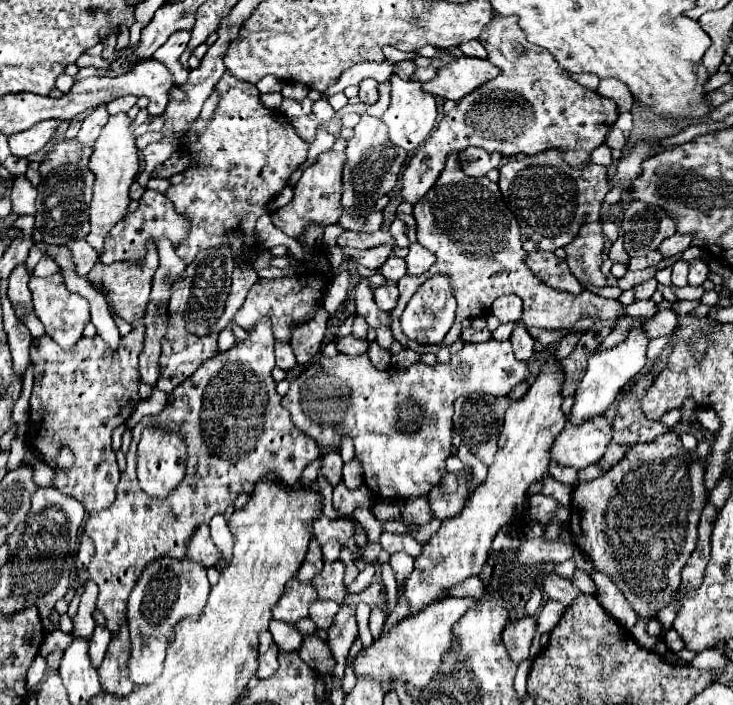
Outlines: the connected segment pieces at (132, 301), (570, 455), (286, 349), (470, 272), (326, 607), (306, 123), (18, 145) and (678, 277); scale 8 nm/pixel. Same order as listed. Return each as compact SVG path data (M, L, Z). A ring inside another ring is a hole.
M149 240L147 242L147 254L143 258L143 262L115 262L111 266L105 266L105 264L95 264L91 268L91 272L87 274L87 280L93 284L93 282L101 282L111 300L113 300L113 306L115 306L115 312L127 320L127 322L135 322L139 318L145 316L147 312L147 304L149 304L149 292L151 292L151 280L153 280L153 274L159 266L159 256L157 256L157 248L155 244Z
M603 416L581 424L565 424L563 432L553 440L551 460L559 466L581 470L599 462L607 442L611 442L611 422Z
M275 342L275 358L277 358L277 368L281 370L291 370L295 366L295 356L287 342Z
M455 156L447 158L447 164L437 178L435 186L413 206L413 216L417 222L417 240L421 246L431 250L437 260L431 270L423 276L403 276L399 280L399 304L393 308L391 330L393 338L403 344L403 334L399 326L399 318L403 308L415 294L415 290L429 280L431 276L445 274L451 278L451 290L457 300L457 320L449 334L445 336L443 344L449 346L459 338L459 324L463 320L473 320L479 316L487 316L495 298L503 294L515 294L523 300L523 324L525 326L539 326L539 328L553 328L553 330L571 330L573 324L581 318L599 318L601 324L607 324L615 330L617 320L625 316L625 306L617 300L601 298L593 292L583 290L579 296L563 294L559 290L547 290L539 278L533 278L531 270L523 258L527 252L521 248L521 234L519 224L511 210L505 206L499 186L489 178L469 178L461 172L459 160Z
M315 600L309 606L309 618L315 622L317 628L327 630L333 624L335 614L339 612L339 608L341 606L337 602L331 602L331 600Z
M302 116L293 120L293 126L297 130L297 134L307 140L307 143L311 144L314 141L314 125L317 125L318 120L315 117Z
M43 120L31 126L31 130L23 130L19 134L9 136L9 148L15 156L27 158L39 148L43 148L59 128L59 120Z
M687 262L673 264L673 286L687 286Z

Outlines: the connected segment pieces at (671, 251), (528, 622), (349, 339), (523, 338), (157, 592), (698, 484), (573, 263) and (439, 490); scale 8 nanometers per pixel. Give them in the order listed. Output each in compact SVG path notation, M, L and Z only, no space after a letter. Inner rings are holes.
M675 234L675 236L671 236L671 238L667 238L667 240L661 242L659 252L663 254L663 258L671 258L671 256L675 256L679 252L685 252L689 248L689 244L691 244L691 236L687 236L687 234Z
M527 616L521 620L513 620L503 630L503 644L515 664L529 658L529 648L535 636L535 618Z
M345 336L345 338L339 338L337 340L337 350L341 354L347 354L347 356L359 356L359 354L365 354L369 348L369 342L367 340L359 340L355 336Z
M517 324L517 328L513 330L511 344L513 344L513 352L515 352L517 360L527 362L533 356L533 344L535 344L535 340L533 340L533 336L527 332L527 328L523 324Z
M159 558L145 568L129 598L131 656L127 668L129 668L129 680L135 686L151 684L161 674L165 660L165 646L173 642L175 626L185 618L197 620L203 612L207 596L209 596L209 580L205 568L191 562L189 558L183 560Z
M667 432L655 442L635 446L635 450L631 450L631 454L627 454L627 458L623 458L615 470L603 476L601 486L599 478L595 478L579 484L573 490L569 530L575 546L593 560L599 572L615 582L639 618L655 618L657 612L665 608L679 590L679 574L695 550L697 524L707 502L703 474L705 466L693 462L693 458L685 454L681 438L675 432Z
M599 220L583 224L575 240L565 246L569 270L583 286L607 284L607 276L601 274L603 246L605 246L605 236L603 236L603 228Z
M467 472L447 474L447 478L443 478L443 482L427 494L429 510L431 510L433 518L445 520L445 518L459 514L459 510L463 510L467 498L469 498L469 480L471 478L473 476Z

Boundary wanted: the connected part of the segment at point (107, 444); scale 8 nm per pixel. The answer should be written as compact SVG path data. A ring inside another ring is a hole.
M133 328L123 340L123 354L109 352L107 344L95 336L95 338L82 337L71 350L63 350L51 338L41 336L33 338L31 342L31 364L35 374L35 386L29 402L29 424L27 424L27 442L29 446L41 454L43 462L49 464L55 470L53 486L61 490L63 494L69 494L83 502L85 510L89 514L101 512L103 508L111 506L115 500L115 488L119 484L119 468L115 454L111 450L111 434L117 426L125 424L135 406L139 404L139 354L143 352L143 340L145 340L145 328ZM61 448L69 448L75 456L71 468L59 468L55 458Z

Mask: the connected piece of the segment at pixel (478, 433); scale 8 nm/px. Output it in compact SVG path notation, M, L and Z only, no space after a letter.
M521 382L517 384L507 396L491 396L491 394L469 394L469 396L459 396L455 400L455 414L453 414L453 426L455 432L461 436L463 444L485 464L491 466L495 448L497 448L497 438L499 438L499 430L503 428L503 414L507 412L509 404L523 398L527 392L529 384Z

